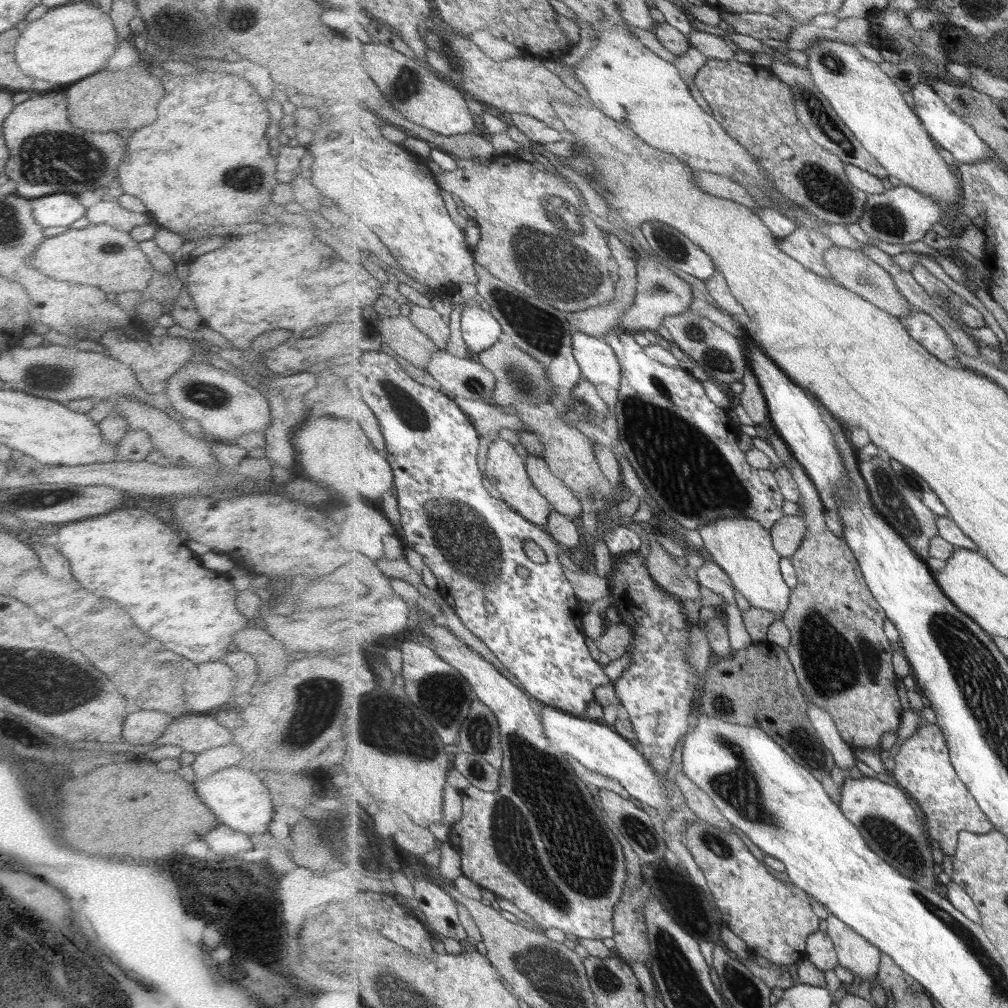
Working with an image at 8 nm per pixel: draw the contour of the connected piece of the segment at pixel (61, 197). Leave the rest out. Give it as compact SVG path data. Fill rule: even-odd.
M49 194L39 198L29 199L33 218L43 228L49 226L69 226L85 214L83 207L71 194Z

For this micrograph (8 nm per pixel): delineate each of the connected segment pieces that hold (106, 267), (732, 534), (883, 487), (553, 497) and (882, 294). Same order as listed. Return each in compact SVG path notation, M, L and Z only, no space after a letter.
M89 224L79 230L67 230L63 234L45 238L41 246L29 258L31 268L47 274L53 280L89 284L105 293L143 292L154 270L148 257L138 248L130 234L121 232L109 224Z
M745 517L722 518L709 521L704 526L699 527L698 531L704 542L705 553L725 570L730 576L735 589L746 598L750 606L767 610L767 612L779 616L783 621L785 612L789 610L793 590L784 580L781 564L782 556L780 552L777 552L776 545L773 542L772 532L763 527L755 519Z
M875 455L867 461L858 462L859 471L866 481L871 502L875 508L904 536L904 539L912 545L913 550L925 561L929 558L929 545L932 538L939 537L937 515L925 503L918 500L918 496L901 484L893 465L892 457L883 460Z
M529 455L526 459L526 465L533 484L540 489L541 494L552 504L553 509L569 518L581 516L581 502L579 502L578 496L569 490L568 484L565 484L563 480L553 474L546 460L543 460L542 457Z
M833 246L833 248L825 253L825 260L828 267L831 269L833 278L845 288L856 292L859 296L865 297L868 301L872 301L873 304L876 304L880 309L896 317L901 318L912 313L913 306L901 294L892 275L880 264L877 264L877 261L869 258L869 256L863 254L863 252Z

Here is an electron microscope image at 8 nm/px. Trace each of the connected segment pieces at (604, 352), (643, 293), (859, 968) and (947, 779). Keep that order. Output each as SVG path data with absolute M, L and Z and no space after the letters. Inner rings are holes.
M581 331L573 332L573 356L581 368L581 375L593 384L613 384L620 390L622 368L612 345L601 337Z
M645 249L650 255L647 268L639 270L639 290L635 302L624 312L619 328L629 332L642 332L650 330L655 333L659 326L664 324L668 316L683 314L694 303L693 287L682 277L681 273L670 266L659 262L658 258L650 249Z
M829 914L826 920L829 936L840 958L840 966L849 969L857 981L875 978L880 971L882 950L837 916Z
M937 724L919 726L915 734L902 742L894 760L895 767L891 775L921 805L931 838L951 859L955 858L961 831L987 834L995 828L976 797L957 774L946 736Z

